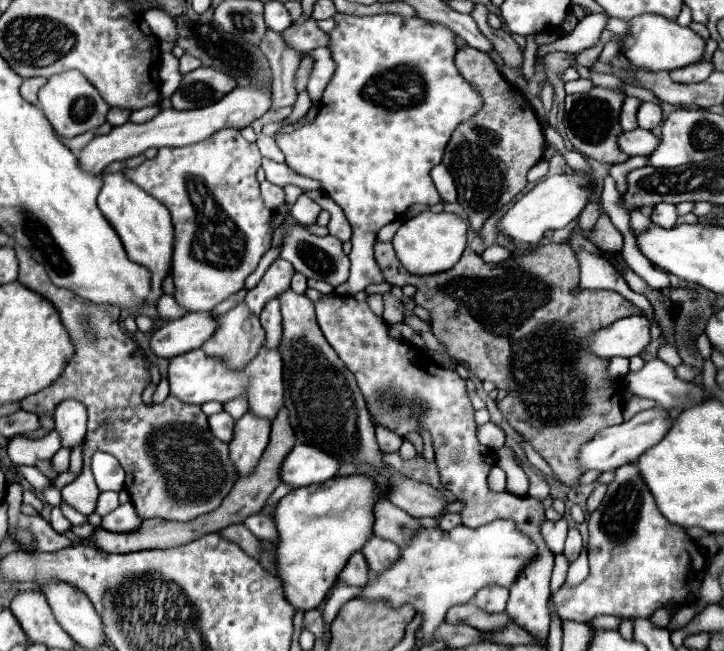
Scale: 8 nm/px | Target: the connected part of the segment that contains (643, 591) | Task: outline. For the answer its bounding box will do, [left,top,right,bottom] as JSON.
[552,464,708,624]

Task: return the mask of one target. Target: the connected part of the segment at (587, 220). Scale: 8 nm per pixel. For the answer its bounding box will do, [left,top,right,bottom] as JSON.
[578,202,600,232]

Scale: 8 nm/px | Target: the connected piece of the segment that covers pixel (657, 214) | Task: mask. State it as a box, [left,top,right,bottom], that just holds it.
[650,202,678,228]

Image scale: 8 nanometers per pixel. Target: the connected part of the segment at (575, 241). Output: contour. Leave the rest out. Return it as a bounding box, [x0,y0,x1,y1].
[568,234,661,340]

